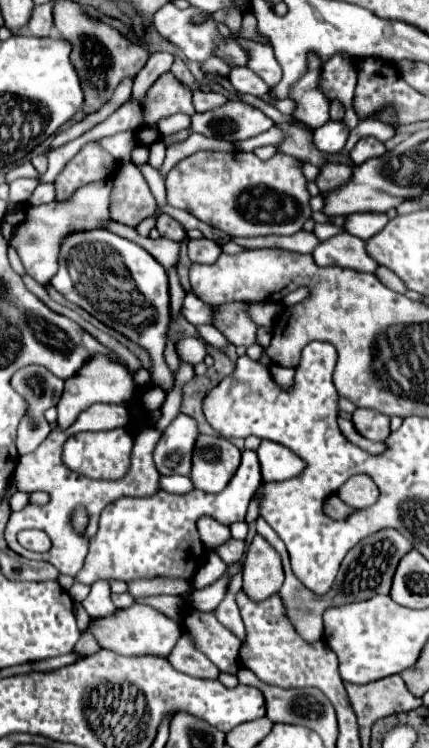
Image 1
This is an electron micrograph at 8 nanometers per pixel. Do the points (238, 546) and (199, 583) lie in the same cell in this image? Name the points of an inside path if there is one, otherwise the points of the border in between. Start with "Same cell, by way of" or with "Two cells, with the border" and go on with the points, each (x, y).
Two cells, with the border (216, 552), (216, 554), (223, 560), (223, 563), (225, 563), (225, 565), (227, 565), (228, 568)

